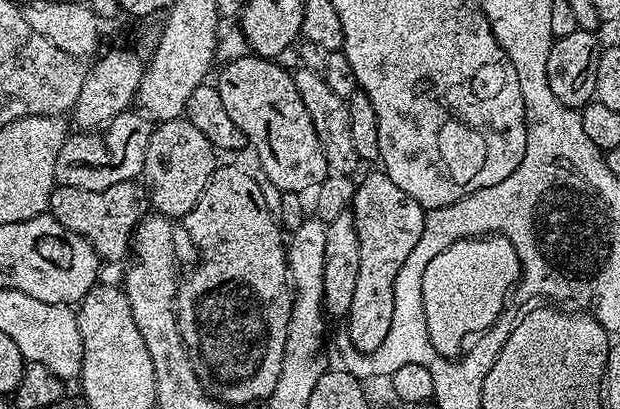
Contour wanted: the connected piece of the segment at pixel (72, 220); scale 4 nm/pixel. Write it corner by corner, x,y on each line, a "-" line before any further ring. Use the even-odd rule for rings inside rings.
130,180
117,182
117,186
109,186
105,190
81,190
80,188
61,184
51,194
49,212
50,215
57,218
57,222
61,222
61,226
81,234
81,238
88,240
95,253
98,254
100,261
107,263
108,260
109,263
115,264
118,260
124,259
123,261
126,261
132,251
135,228
145,215
143,204
145,208
145,200
141,195
140,185

